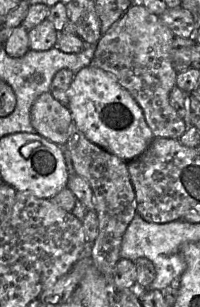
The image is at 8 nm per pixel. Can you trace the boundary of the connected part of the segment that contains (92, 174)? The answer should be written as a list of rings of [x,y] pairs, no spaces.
[[[72,121],[65,146],[70,153],[75,174],[84,178],[93,192],[98,217],[98,236],[92,246],[93,265],[113,283],[114,270],[120,260],[123,236],[137,214],[134,188],[127,162],[90,142]]]

